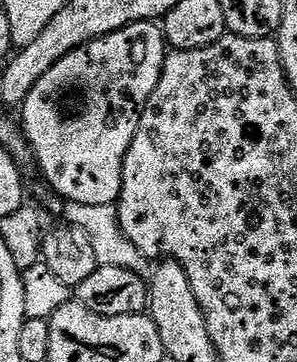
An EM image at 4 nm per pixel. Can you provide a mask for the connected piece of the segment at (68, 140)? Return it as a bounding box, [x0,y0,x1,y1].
[19,22,166,206]

